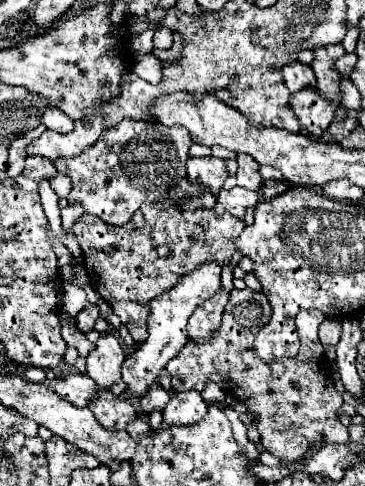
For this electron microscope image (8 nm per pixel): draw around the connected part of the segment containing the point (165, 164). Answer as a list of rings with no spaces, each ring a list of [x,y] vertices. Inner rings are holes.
[[[123,119],[117,127],[105,129],[99,141],[79,157],[57,159],[55,167],[73,181],[69,201],[81,203],[85,213],[97,215],[111,225],[125,225],[143,203],[157,203],[185,177],[189,147],[191,137],[181,125],[165,127],[159,121]]]

